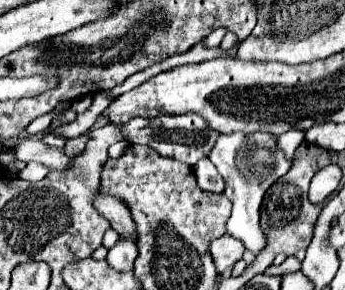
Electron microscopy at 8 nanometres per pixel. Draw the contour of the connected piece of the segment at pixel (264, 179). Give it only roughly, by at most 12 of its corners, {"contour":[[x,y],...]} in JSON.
{"contour":[[223,134],[209,156],[233,202],[227,234],[267,244],[259,210],[291,162],[277,136]]}

